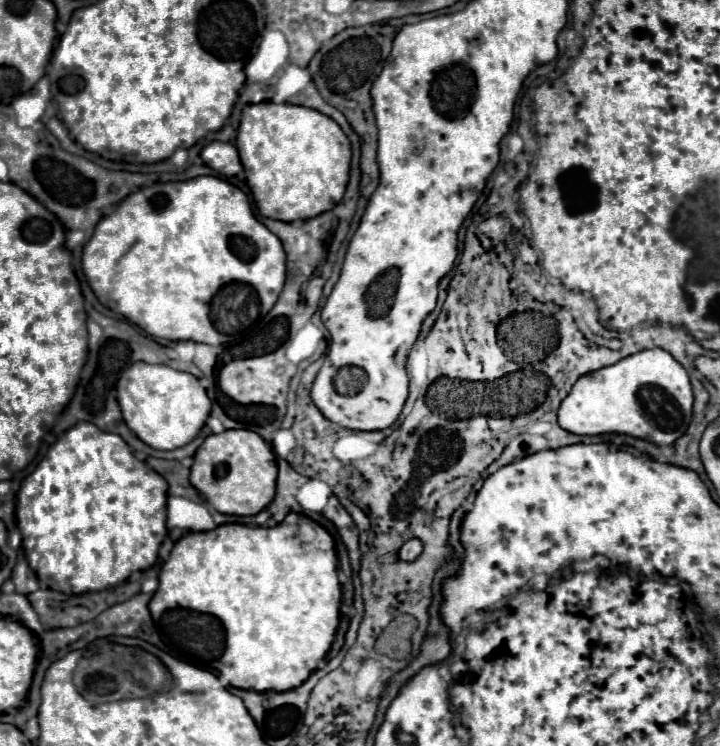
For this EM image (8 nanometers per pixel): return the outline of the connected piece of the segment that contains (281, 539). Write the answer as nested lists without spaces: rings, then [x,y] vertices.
[[[290,513],[280,525],[276,527],[248,527],[248,525],[240,525],[240,523],[228,523],[228,525],[220,525],[212,531],[204,531],[204,533],[188,533],[184,535],[172,549],[170,559],[164,563],[160,577],[158,577],[160,585],[154,593],[154,597],[150,599],[150,613],[152,619],[158,627],[158,633],[162,637],[162,641],[168,647],[168,653],[184,663],[190,663],[194,667],[204,667],[208,671],[214,671],[220,677],[230,679],[228,683],[232,687],[238,689],[252,689],[252,691],[292,691],[296,687],[300,687],[310,673],[316,669],[318,661],[324,659],[324,655],[328,653],[336,629],[338,629],[338,621],[340,621],[340,583],[338,583],[338,569],[336,569],[336,551],[334,551],[334,539],[332,535],[322,529],[318,523],[314,523],[312,519],[300,515],[300,513]]]

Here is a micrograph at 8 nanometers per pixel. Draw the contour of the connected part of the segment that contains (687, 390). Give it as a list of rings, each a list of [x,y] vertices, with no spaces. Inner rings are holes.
[[[644,349],[614,365],[582,375],[558,409],[562,429],[576,435],[626,433],[670,445],[686,433],[692,419],[692,387],[686,369],[664,349]]]

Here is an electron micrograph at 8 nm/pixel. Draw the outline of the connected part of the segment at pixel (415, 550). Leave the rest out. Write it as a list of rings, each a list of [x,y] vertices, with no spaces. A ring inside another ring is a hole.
[[[408,539],[400,549],[398,549],[398,559],[400,561],[414,561],[422,553],[422,543],[418,539]]]

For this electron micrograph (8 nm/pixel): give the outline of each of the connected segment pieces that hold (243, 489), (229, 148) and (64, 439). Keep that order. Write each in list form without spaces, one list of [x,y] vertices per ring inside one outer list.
[[[232,429],[210,435],[194,453],[190,483],[220,513],[256,515],[274,499],[276,489],[276,455],[272,447],[254,431]]]
[[[212,141],[210,145],[206,145],[202,149],[200,157],[208,167],[212,167],[214,171],[218,171],[224,177],[232,177],[232,175],[242,171],[238,151],[236,151],[236,147],[232,143]]]
[[[76,423],[74,427],[70,427],[46,453],[46,457],[40,461],[40,465],[36,467],[36,471],[32,475],[28,475],[24,479],[24,483],[18,492],[18,509],[16,509],[16,517],[20,533],[22,533],[22,549],[26,553],[28,565],[32,567],[32,571],[38,575],[38,579],[42,583],[46,583],[46,587],[66,593],[66,595],[82,595],[88,591],[102,591],[108,587],[114,587],[116,583],[126,581],[134,571],[144,571],[150,569],[156,559],[158,559],[158,547],[164,541],[168,529],[166,529],[166,481],[154,471],[150,469],[144,461],[138,461],[132,453],[132,449],[128,447],[128,443],[116,435],[116,433],[106,433],[102,429],[98,429],[94,423]]]

